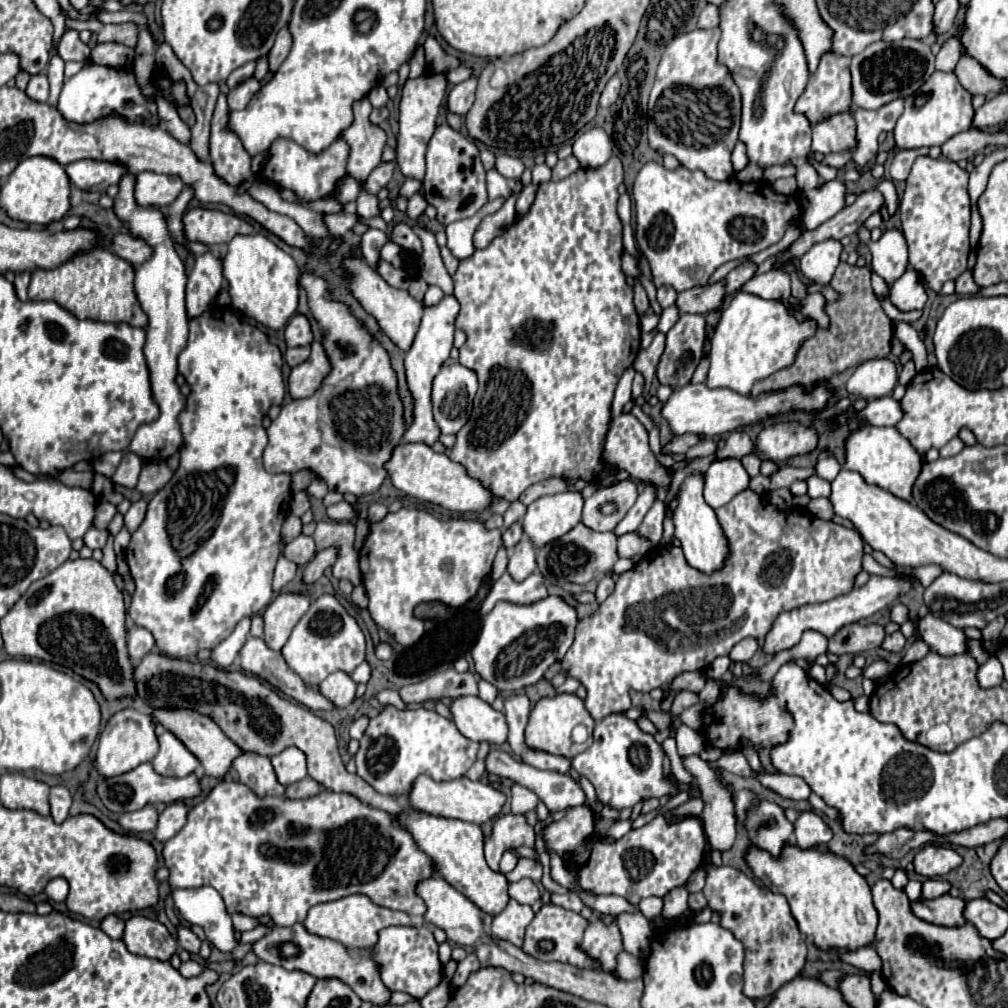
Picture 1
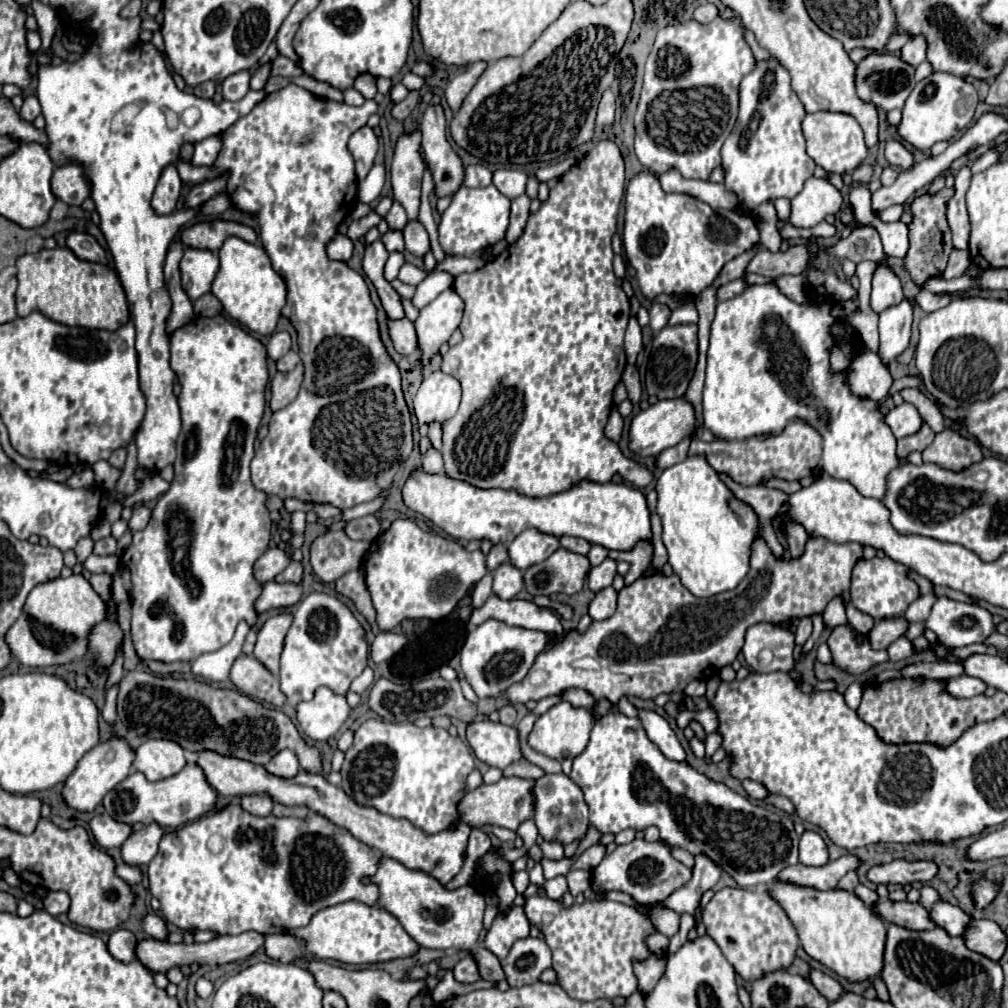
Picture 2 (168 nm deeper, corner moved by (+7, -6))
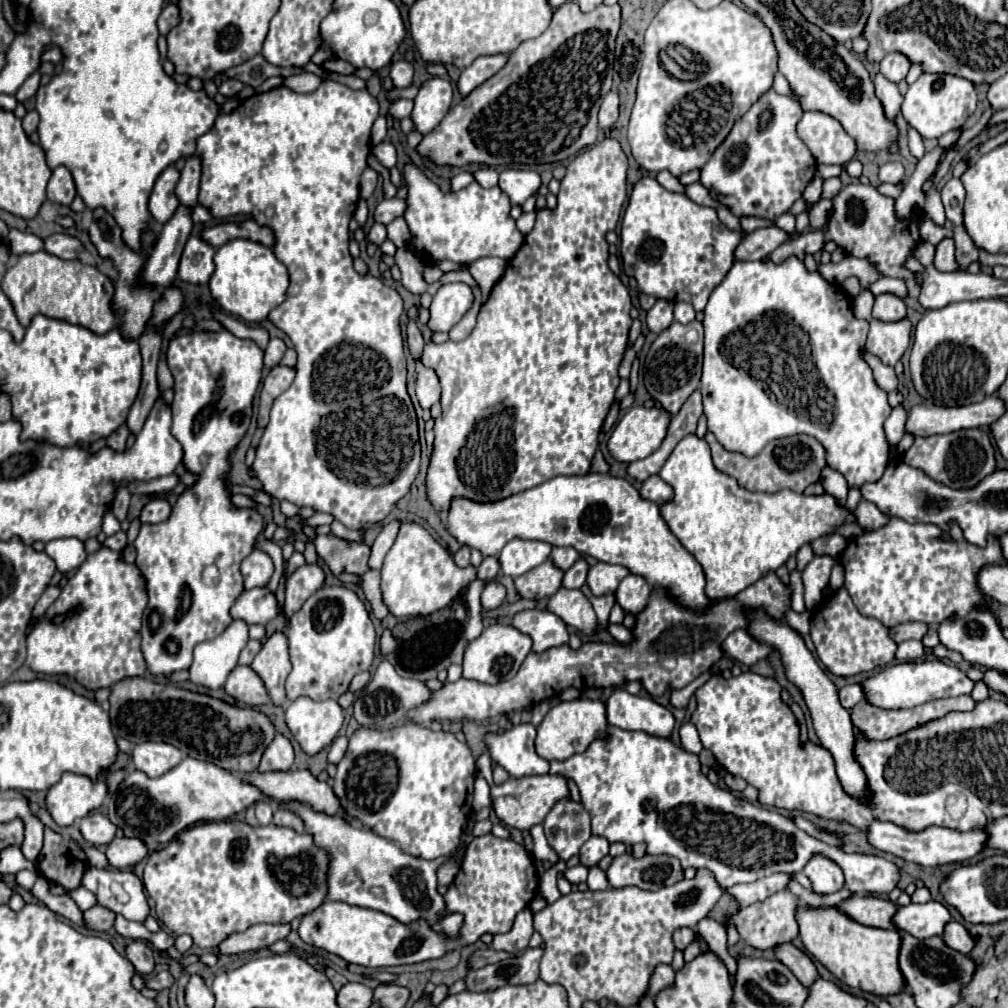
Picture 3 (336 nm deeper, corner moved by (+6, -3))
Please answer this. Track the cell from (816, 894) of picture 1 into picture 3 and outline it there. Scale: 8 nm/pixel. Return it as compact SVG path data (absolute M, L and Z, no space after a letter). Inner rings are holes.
M800 907L796 917L800 925L800 939L806 951L846 987L860 989L864 993L872 993L878 997L896 995L906 987L904 975L898 967L898 953L902 945L902 937L898 931L868 929L864 925L856 925L856 921L848 921L848 917L844 917L844 913L840 913L836 907Z

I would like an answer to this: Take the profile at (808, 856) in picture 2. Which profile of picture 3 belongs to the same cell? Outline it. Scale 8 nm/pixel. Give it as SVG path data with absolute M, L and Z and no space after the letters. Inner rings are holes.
M812 857L804 867L804 875L810 879L816 893L836 893L844 887L844 875L838 865L832 865L826 857Z

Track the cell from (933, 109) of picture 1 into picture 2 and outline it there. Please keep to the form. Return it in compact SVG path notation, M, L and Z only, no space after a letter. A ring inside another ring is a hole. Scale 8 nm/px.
M935 72L929 78L917 82L913 92L909 94L903 106L903 118L901 124L897 126L897 132L907 144L923 152L929 150L939 140L953 140L955 136L959 136L959 132L965 130L973 120L975 108L977 92L973 84L947 72Z

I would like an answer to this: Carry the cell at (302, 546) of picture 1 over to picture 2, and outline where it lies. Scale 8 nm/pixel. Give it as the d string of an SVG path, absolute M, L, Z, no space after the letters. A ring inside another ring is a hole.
M269 548L257 562L255 562L255 578L261 582L273 580L279 572L283 572L289 566L291 558L281 548Z

